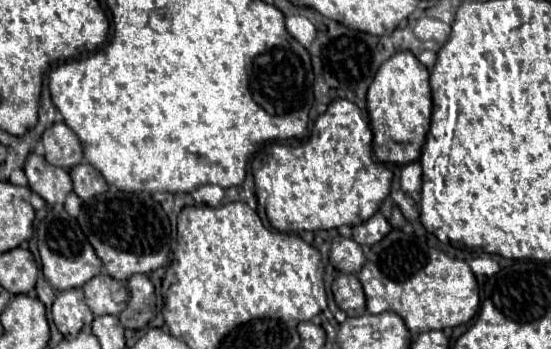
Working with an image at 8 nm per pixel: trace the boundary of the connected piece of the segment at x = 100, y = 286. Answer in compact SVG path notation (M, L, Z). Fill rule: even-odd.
M101 272L95 278L91 278L83 286L83 292L85 292L85 298L87 298L87 304L89 304L91 312L95 316L119 314L125 308L125 304L117 304L113 300L113 294L119 292L121 288L125 288L125 284L115 280L115 278L111 278L107 272Z

